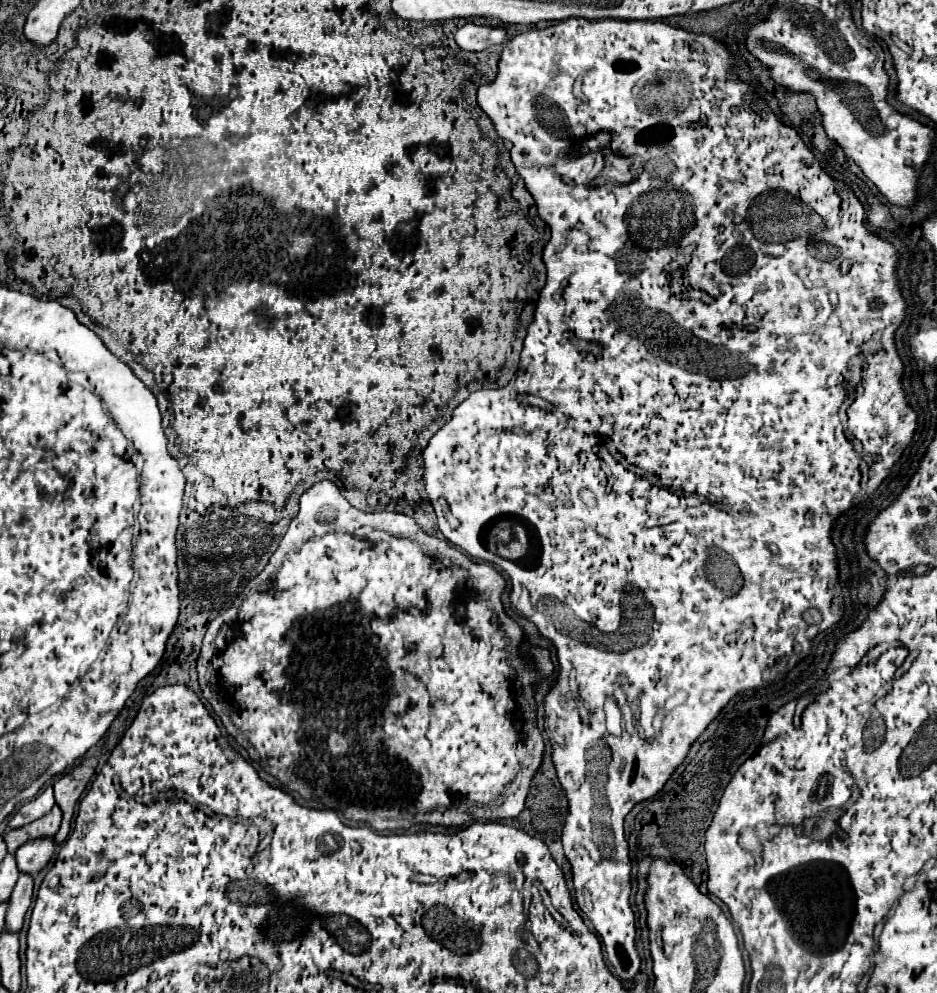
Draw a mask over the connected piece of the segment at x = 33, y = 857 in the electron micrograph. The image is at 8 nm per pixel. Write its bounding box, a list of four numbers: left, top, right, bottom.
[16,836,58,874]

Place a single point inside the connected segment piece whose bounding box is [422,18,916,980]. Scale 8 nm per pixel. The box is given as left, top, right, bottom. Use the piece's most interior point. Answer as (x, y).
(731, 397)

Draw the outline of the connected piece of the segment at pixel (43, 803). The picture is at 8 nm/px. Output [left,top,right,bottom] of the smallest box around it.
[8,786,54,828]

